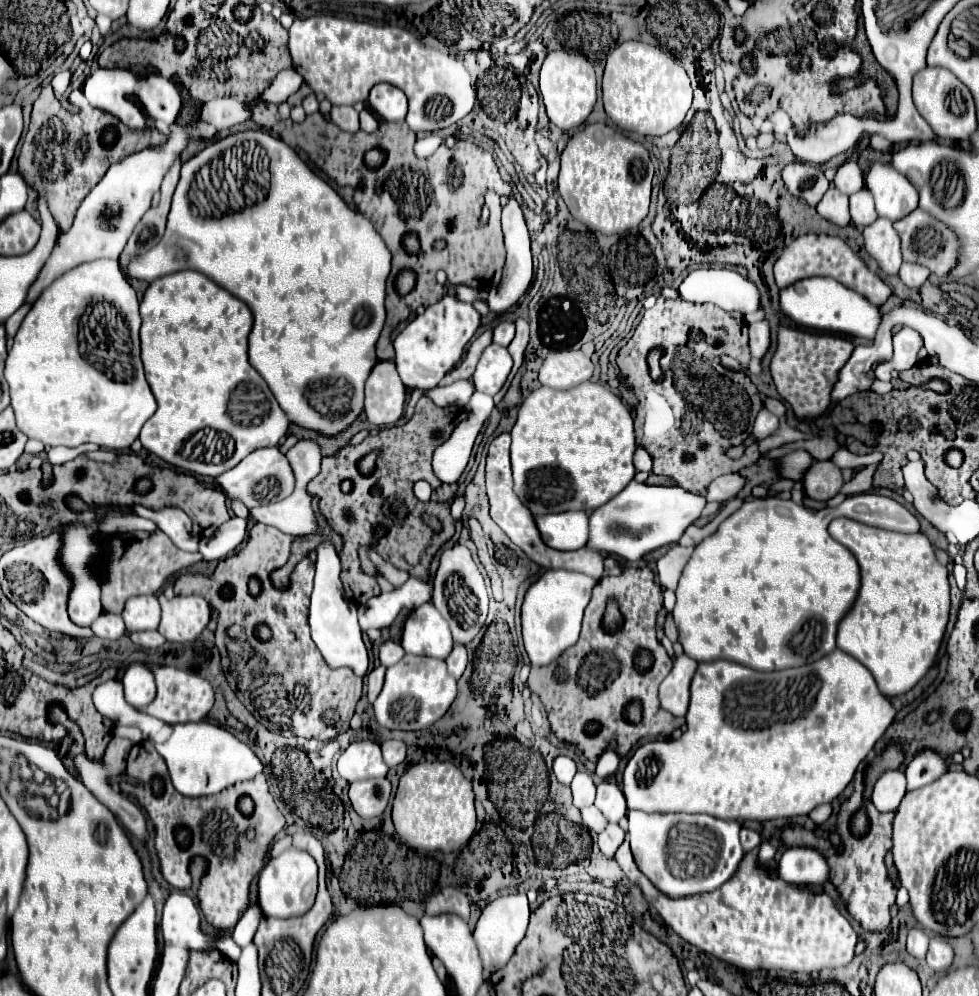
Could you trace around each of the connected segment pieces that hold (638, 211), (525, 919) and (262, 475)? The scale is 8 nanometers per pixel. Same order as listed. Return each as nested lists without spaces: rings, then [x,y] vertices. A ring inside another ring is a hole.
[[[595,122],[575,132],[561,154],[559,194],[571,216],[591,232],[623,234],[647,216],[651,198],[653,164],[649,152],[615,128]]]
[[[523,892],[509,894],[509,896],[499,896],[483,908],[473,936],[475,936],[475,942],[477,942],[477,948],[479,948],[479,954],[481,954],[483,968],[485,968],[487,976],[501,970],[509,962],[517,944],[525,936],[527,924],[529,924],[529,904],[527,904],[527,896]]]
[[[261,448],[243,458],[233,470],[227,470],[217,478],[219,486],[225,490],[229,498],[239,498],[247,508],[263,506],[269,502],[277,502],[287,498],[295,490],[295,476],[279,448]]]

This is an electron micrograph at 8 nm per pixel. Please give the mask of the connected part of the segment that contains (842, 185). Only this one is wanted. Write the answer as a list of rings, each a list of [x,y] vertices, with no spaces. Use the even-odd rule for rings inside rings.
[[[849,160],[849,162],[845,162],[839,170],[837,170],[837,174],[835,174],[835,188],[839,190],[839,192],[843,192],[843,194],[855,194],[857,190],[861,190],[863,186],[865,186],[865,182],[863,182],[863,172],[861,172],[861,168],[857,166],[857,162],[853,162],[853,160]]]

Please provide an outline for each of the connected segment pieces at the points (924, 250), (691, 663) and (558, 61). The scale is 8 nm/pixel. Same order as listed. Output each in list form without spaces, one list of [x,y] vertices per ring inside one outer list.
[[[913,210],[909,216],[897,220],[893,224],[901,238],[901,252],[903,252],[903,262],[913,262],[929,268],[937,276],[947,276],[947,272],[955,266],[957,256],[959,256],[959,242],[957,236],[939,220],[933,216],[925,214],[923,210]]]
[[[689,656],[675,658],[673,670],[659,686],[659,700],[661,706],[671,712],[673,716],[685,716],[689,706],[689,682],[697,670],[697,662]]]
[[[549,52],[541,66],[541,96],[547,108],[547,116],[553,124],[557,124],[563,130],[575,128],[587,120],[587,116],[593,110],[593,104],[597,100],[597,78],[591,62],[581,56],[579,52]]]

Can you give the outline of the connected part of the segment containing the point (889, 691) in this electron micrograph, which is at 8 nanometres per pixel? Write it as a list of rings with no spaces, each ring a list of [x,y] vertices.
[[[835,518],[829,534],[847,546],[861,568],[861,588],[855,604],[839,622],[837,648],[869,668],[885,696],[909,692],[933,666],[949,622],[949,569],[937,562],[927,536],[901,534]]]

